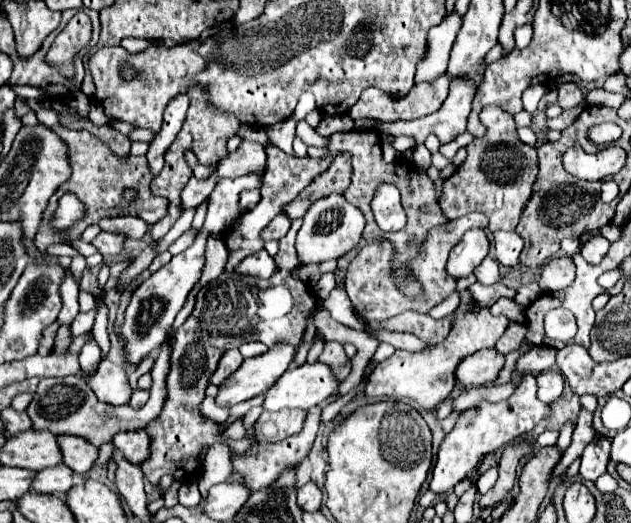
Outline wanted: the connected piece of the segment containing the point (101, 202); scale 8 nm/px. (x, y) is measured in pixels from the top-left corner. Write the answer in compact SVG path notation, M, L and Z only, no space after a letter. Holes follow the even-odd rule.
M51 127L55 133L59 133L67 147L69 147L69 159L71 159L71 177L53 193L53 197L49 199L49 205L47 205L47 217L41 219L41 225L39 225L39 231L33 239L35 247L45 253L49 245L53 243L65 243L65 241L73 241L73 239L81 239L81 233L89 227L89 225L95 225L99 223L101 219L105 217L125 217L125 215L133 215L133 217L139 217L143 221L147 221L147 225L153 225L157 221L161 221L165 215L167 215L167 207L169 207L169 199L165 197L155 197L151 191L149 191L149 185L147 185L147 179L153 179L153 173L151 173L151 167L147 163L145 157L127 157L127 159L117 159L113 157L113 153L109 151L107 145L103 145L95 135L91 135L89 131L69 131L67 127ZM127 187L133 187L139 191L139 201L135 203L125 203L121 199L121 193L123 189ZM65 191L73 191L85 205L87 205L87 217L77 223L73 229L69 231L63 231L63 233L55 233L51 227L49 227L49 221L53 217L53 209L57 207L57 199L65 193Z

